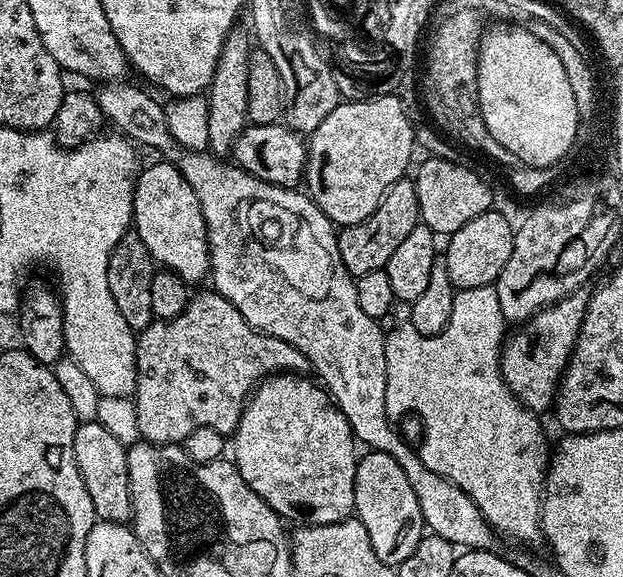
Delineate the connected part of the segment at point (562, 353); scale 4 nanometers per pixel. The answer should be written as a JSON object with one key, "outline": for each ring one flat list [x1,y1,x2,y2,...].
{"outline":[[574,293,565,299,544,307,516,329,508,332,501,345,501,376,511,393,523,406,534,413,542,413,554,406,557,384,565,374,571,353,577,344,579,329,585,316,586,296]]}

